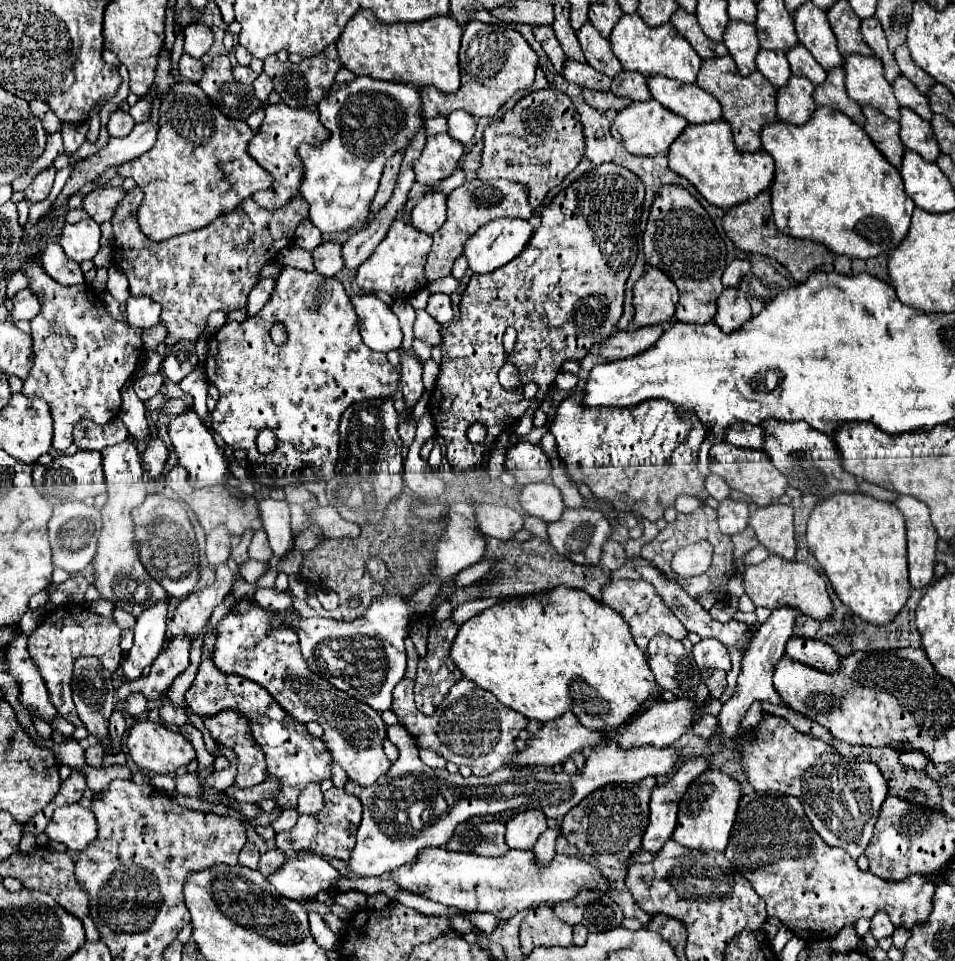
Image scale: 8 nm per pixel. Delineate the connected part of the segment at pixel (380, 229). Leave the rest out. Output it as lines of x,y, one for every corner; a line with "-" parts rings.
416,135
414,143
410,143
408,151
404,153
402,169
400,169
400,175
398,175
398,185
396,185
390,201
374,215
374,219
370,221
370,225
366,225
358,233
352,233
348,237
348,241
344,243
342,251
344,251
344,261
346,261
348,269
356,271
372,255
374,247
384,239
388,227
396,219
396,213
404,209
404,205
408,201
408,191
410,191
410,187
414,183
412,165
416,163
416,159
420,157
422,147
424,147
424,143
420,141
420,137
422,135

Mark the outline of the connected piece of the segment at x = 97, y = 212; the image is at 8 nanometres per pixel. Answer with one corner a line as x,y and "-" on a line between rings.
104,187
104,189
96,189
92,193
86,195
84,199
84,211
96,221
96,223
104,223
110,221
114,215
116,205
124,199
126,191
122,187

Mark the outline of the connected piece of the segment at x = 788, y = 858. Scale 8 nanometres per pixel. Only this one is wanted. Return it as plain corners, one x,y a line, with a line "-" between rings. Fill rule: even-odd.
756,791
740,799
738,819
730,835
730,843
724,851
726,859
754,885
756,893
766,901
766,911
770,917
776,917
786,925
794,935
806,943
818,939
834,937
842,927
856,923
860,917
872,919
878,911
890,915
894,927
912,929
928,921
932,911
932,895
936,885
928,875
912,875
906,883
886,883
872,875
870,871
860,871
856,861
846,855
846,851
828,847
820,835
812,829
802,803
790,795
778,795
778,791

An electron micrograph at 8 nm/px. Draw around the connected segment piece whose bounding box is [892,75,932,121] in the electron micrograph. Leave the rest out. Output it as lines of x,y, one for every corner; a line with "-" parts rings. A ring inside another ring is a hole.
904,75
896,77
896,81
892,83
892,89
894,89
894,95
896,95
896,99
898,99
898,103
900,103
902,107
912,109
912,111
918,113
924,121
930,119
930,113
932,113
932,111
930,111
930,105
926,103
924,95
922,95

